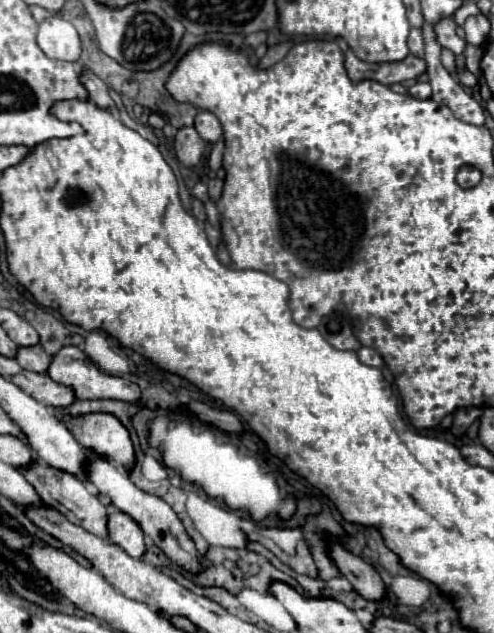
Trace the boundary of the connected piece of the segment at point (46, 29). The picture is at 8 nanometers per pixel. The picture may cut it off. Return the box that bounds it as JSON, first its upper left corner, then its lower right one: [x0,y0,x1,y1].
[37,16,89,82]

